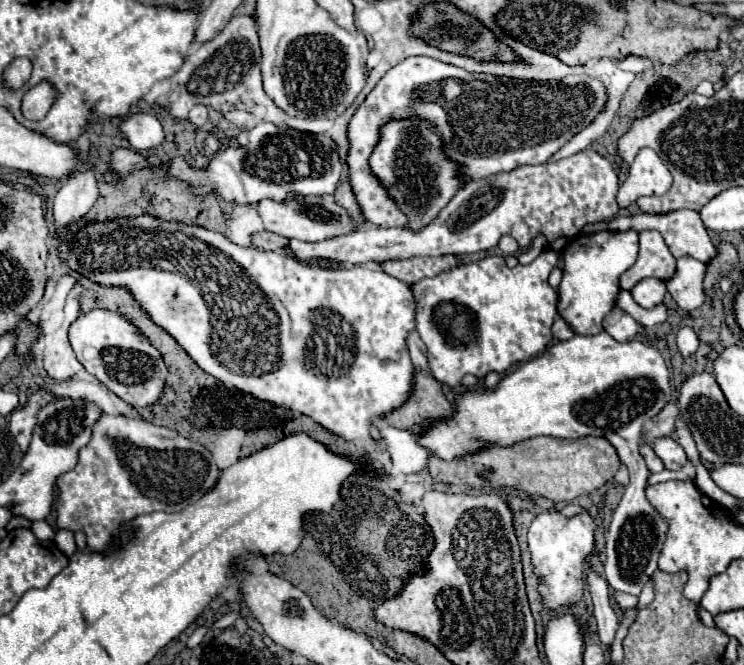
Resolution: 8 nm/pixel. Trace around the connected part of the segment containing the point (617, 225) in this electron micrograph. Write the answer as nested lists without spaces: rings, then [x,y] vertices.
[[[675,210],[675,212],[667,212],[667,214],[659,214],[659,216],[651,216],[651,214],[637,214],[637,216],[617,216],[609,222],[609,230],[615,232],[625,232],[625,230],[657,230],[661,232],[667,248],[671,250],[671,254],[675,258],[681,256],[693,256],[701,262],[709,262],[715,256],[715,246],[707,234],[707,228],[703,226],[701,218],[697,212],[693,210]]]

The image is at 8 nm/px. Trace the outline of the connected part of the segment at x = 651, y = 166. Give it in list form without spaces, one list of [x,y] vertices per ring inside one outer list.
[[[641,148],[631,164],[627,180],[617,194],[619,208],[627,208],[641,196],[661,196],[671,188],[671,172],[651,148]]]

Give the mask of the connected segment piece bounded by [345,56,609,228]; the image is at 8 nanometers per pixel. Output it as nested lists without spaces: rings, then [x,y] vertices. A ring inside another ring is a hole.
[[[411,56],[393,66],[355,110],[349,126],[349,184],[361,208],[363,220],[377,228],[393,228],[407,222],[405,214],[389,198],[387,190],[369,170],[369,156],[379,140],[379,128],[391,118],[419,116],[437,126],[447,154],[461,164],[467,180],[509,172],[525,164],[547,162],[563,144],[579,134],[609,100],[601,80],[581,74],[561,80],[533,82],[493,74],[473,74],[459,66],[427,56]]]

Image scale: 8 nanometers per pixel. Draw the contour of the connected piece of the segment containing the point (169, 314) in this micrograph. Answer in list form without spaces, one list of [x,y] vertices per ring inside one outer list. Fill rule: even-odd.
[[[121,216],[115,220],[83,224],[75,232],[73,242],[59,238],[57,252],[59,260],[63,260],[71,272],[79,272],[105,288],[127,288],[151,322],[173,336],[199,368],[225,386],[233,386],[259,400],[305,414],[335,436],[345,440],[365,440],[371,446],[379,446],[379,440],[371,434],[373,422],[395,408],[401,408],[407,402],[407,396],[411,396],[415,366],[407,352],[407,332],[415,330],[415,296],[409,284],[383,270],[365,268],[365,264],[347,270],[313,268],[301,264],[293,256],[243,248],[209,228],[171,222],[157,216]],[[197,278],[213,278],[213,324],[211,310]],[[283,312],[289,314],[291,324],[289,328],[275,328],[275,346],[281,356],[279,362],[271,366],[273,370],[267,372],[267,358],[271,360],[271,354],[277,354],[277,350],[269,348],[267,314]]]

